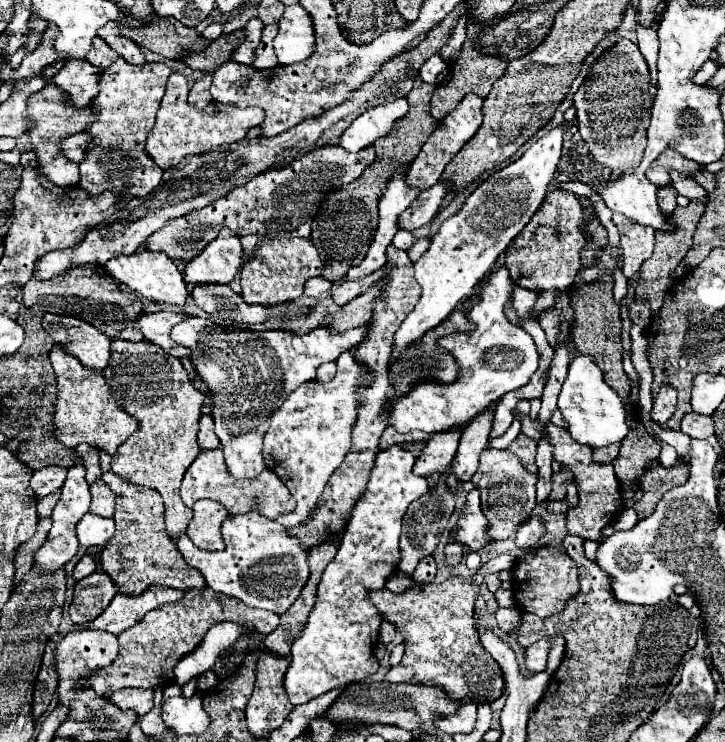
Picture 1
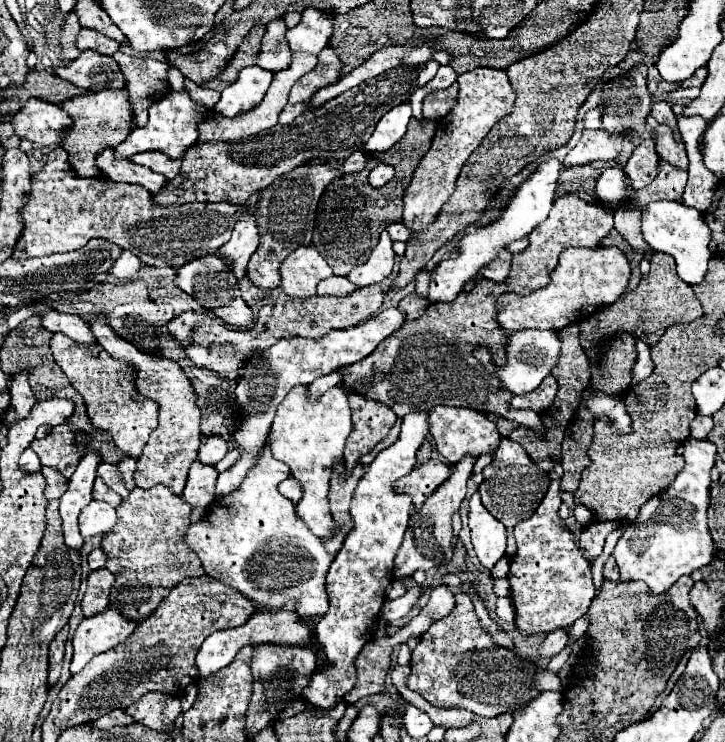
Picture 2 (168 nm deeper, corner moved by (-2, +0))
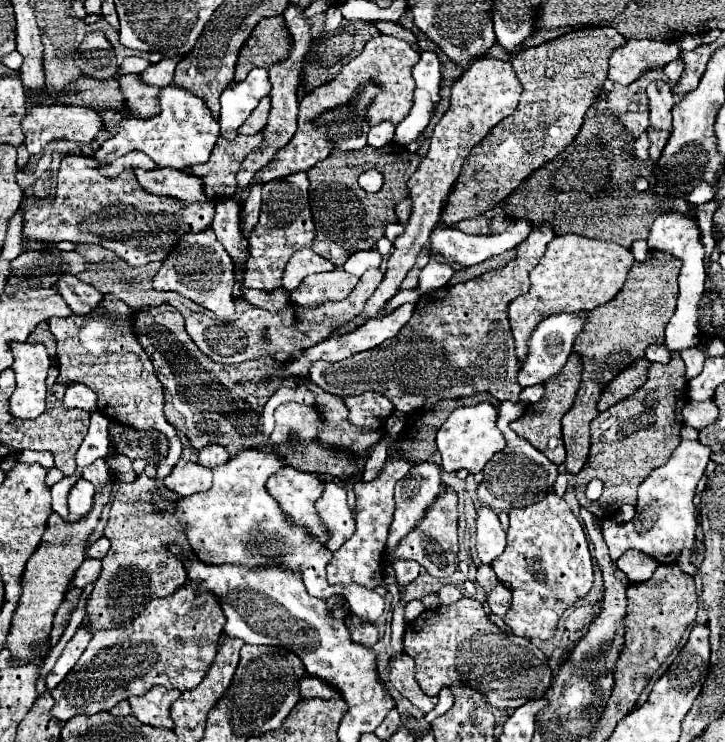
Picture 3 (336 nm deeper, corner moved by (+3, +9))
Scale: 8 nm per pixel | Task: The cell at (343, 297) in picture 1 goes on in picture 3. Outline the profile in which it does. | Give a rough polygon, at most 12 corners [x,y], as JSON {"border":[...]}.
{"border":[[366,270],[348,300],[222,322],[196,312],[186,332],[206,356],[240,364],[298,354],[352,320],[384,274]]}

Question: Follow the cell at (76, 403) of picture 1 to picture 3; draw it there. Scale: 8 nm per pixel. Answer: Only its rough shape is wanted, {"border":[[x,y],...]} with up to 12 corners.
{"border":[[106,294],[86,316],[50,318],[58,382],[88,384],[98,410],[154,428],[182,456],[162,384]]}

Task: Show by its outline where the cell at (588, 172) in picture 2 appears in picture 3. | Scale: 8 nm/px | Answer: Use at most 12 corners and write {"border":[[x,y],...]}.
{"border":[[610,110],[532,172],[500,208],[630,248],[656,216],[658,200],[634,178],[654,164]]}

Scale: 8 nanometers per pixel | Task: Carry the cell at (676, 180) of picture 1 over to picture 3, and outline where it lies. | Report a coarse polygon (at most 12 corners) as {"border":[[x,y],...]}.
{"border":[[668,82],[646,88],[650,126],[672,130],[674,94]]}

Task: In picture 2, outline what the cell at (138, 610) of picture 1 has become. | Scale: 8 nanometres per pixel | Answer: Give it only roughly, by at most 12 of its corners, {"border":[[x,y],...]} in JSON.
{"border":[[109,607],[73,635],[71,673],[125,641],[137,623]]}

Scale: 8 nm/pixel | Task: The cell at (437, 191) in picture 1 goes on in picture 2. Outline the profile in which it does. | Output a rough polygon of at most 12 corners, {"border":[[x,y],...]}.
{"border":[[403,221],[387,227],[393,241],[407,241],[411,231]]}

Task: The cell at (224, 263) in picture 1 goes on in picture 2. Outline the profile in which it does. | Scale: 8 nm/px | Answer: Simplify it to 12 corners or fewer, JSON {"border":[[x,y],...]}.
{"border":[[255,219],[237,221],[217,255],[237,279],[257,249]]}

